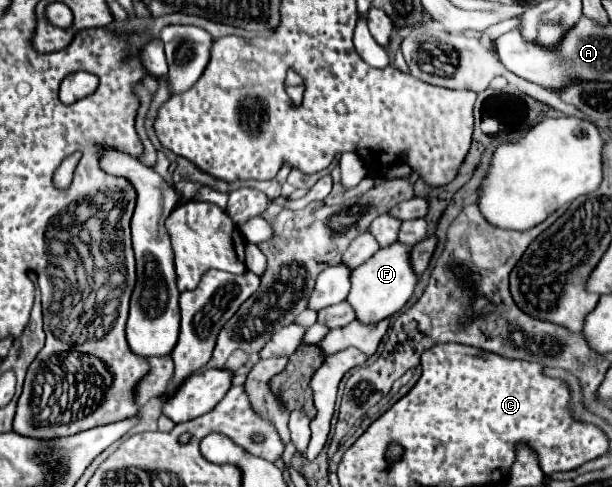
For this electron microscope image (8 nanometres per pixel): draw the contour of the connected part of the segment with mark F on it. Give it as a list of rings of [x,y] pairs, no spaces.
[[[393,243],[385,249],[379,249],[369,261],[351,271],[351,293],[347,295],[347,303],[353,307],[359,323],[371,325],[397,313],[409,301],[415,283],[417,275],[409,265],[409,247]]]

